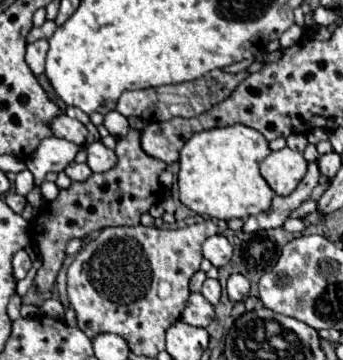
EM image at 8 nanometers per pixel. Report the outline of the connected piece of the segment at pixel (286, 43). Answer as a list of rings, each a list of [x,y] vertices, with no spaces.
[[[293,24],[293,26],[279,38],[281,48],[289,48],[289,46],[293,46],[297,40],[301,40],[301,36],[303,36],[303,28],[297,26],[297,24]]]

